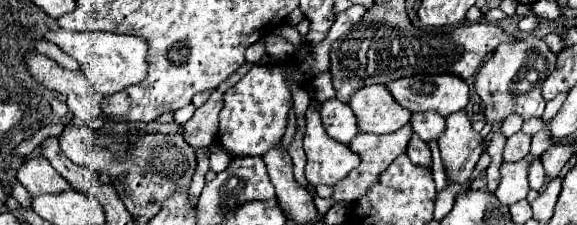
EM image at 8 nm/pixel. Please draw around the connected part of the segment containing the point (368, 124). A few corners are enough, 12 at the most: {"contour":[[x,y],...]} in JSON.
{"contour":[[386,85],[362,87],[350,107],[364,133],[394,133],[412,117]]}

